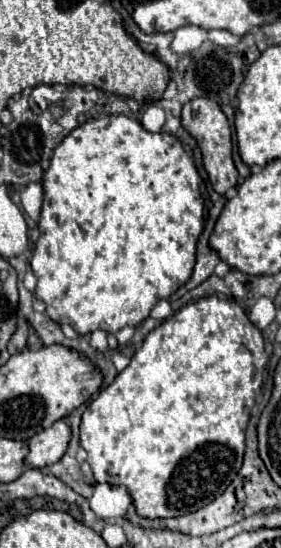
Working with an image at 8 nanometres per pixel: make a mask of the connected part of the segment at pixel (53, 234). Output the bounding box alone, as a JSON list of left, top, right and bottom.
[30,115,204,335]

